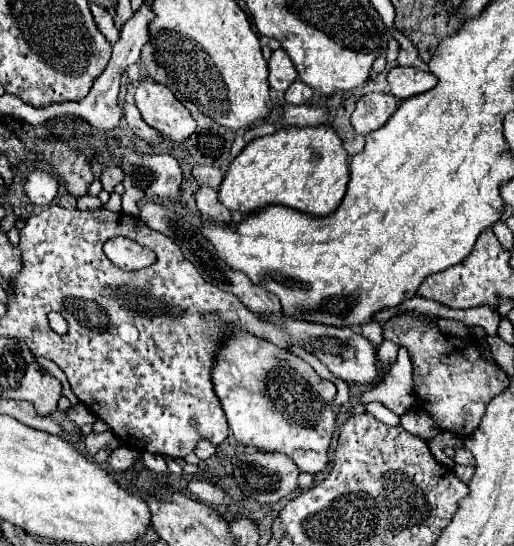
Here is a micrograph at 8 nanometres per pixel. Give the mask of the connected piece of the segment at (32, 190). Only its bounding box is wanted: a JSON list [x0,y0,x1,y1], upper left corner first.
[24,170,58,206]

